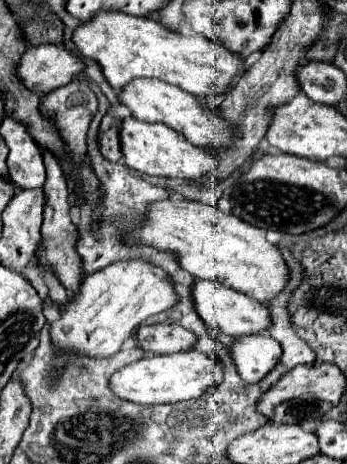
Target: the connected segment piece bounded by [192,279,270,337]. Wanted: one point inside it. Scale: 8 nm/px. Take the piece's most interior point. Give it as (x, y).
(235, 314)

